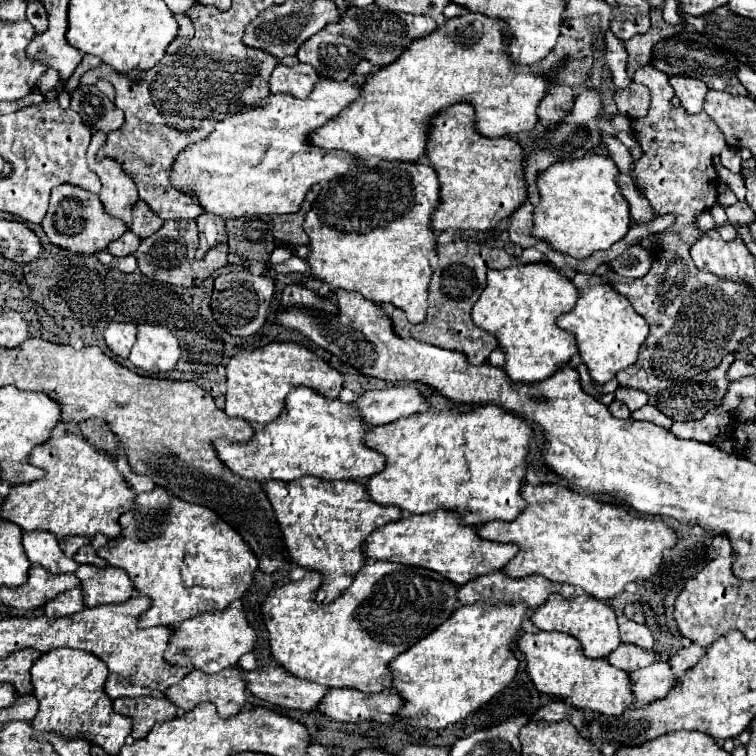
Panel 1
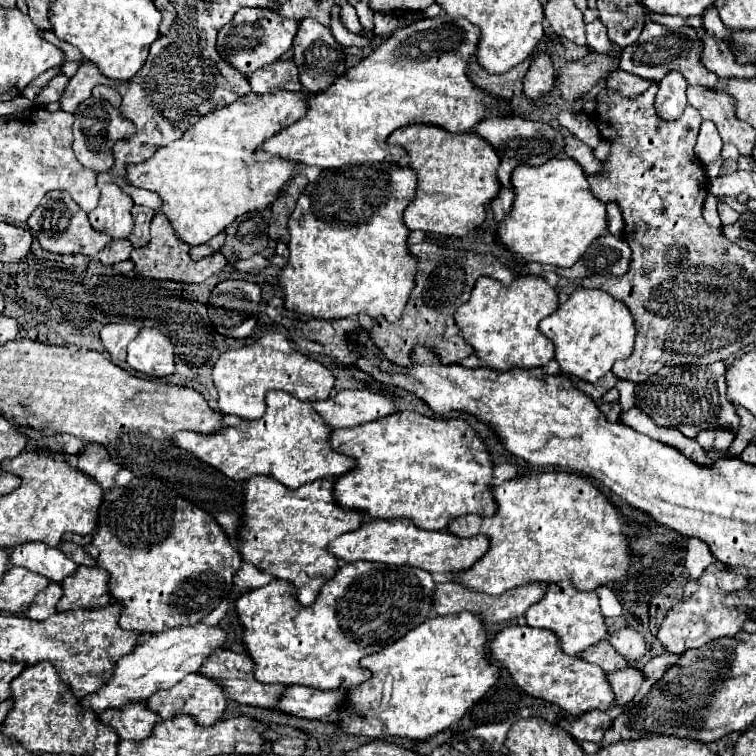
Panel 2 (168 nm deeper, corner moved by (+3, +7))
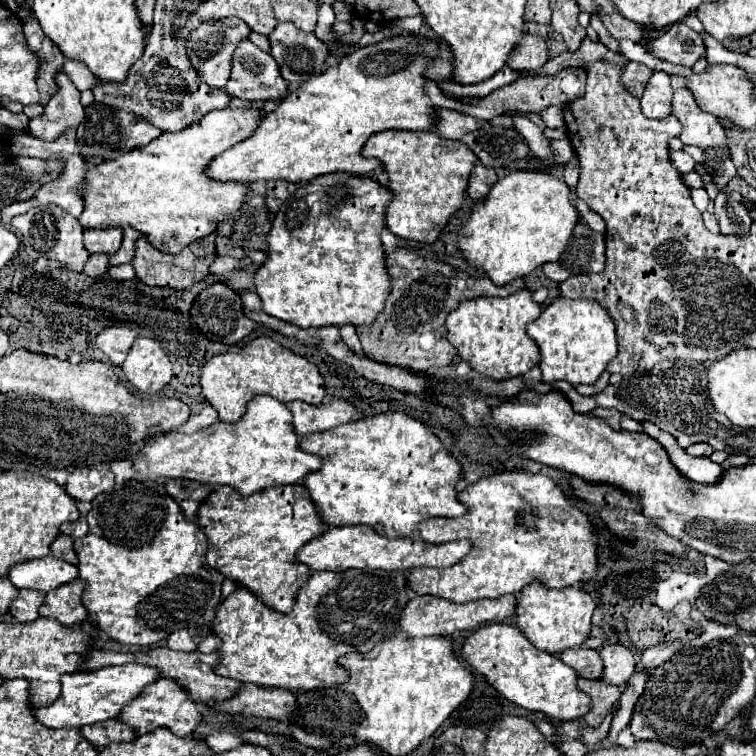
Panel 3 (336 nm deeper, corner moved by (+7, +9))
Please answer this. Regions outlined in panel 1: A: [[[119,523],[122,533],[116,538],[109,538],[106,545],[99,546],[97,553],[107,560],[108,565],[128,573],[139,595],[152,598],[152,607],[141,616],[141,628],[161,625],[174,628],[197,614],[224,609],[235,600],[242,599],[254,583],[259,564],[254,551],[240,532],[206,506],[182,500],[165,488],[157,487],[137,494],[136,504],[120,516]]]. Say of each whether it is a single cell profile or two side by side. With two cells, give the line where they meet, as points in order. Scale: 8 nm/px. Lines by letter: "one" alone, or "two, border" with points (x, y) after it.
A: one

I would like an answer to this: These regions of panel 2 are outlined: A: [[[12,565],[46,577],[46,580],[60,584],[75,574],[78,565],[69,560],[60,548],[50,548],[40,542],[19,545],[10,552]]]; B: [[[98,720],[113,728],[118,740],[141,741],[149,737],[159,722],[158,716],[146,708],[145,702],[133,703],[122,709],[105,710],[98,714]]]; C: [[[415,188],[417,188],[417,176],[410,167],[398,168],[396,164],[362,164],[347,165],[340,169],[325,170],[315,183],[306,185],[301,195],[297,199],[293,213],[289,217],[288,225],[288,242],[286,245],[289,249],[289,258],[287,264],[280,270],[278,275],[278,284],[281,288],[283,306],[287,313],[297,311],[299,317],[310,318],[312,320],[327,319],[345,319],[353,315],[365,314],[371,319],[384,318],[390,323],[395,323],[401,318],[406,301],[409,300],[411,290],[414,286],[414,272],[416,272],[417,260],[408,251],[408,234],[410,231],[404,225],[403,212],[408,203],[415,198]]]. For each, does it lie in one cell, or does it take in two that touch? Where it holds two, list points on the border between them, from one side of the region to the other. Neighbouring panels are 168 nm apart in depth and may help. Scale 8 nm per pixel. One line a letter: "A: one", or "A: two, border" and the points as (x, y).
A: one
B: one
C: one

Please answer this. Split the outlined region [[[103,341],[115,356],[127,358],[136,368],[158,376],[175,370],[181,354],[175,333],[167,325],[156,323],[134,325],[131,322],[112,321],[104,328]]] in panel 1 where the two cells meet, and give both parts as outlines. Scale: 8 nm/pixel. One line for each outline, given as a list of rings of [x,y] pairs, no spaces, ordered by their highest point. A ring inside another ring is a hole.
[[[110,322],[103,331],[103,341],[115,356],[127,358],[137,339],[137,325],[131,322]]]
[[[143,323],[137,325],[137,339],[127,359],[136,368],[160,376],[175,370],[180,354],[179,340],[170,327]]]

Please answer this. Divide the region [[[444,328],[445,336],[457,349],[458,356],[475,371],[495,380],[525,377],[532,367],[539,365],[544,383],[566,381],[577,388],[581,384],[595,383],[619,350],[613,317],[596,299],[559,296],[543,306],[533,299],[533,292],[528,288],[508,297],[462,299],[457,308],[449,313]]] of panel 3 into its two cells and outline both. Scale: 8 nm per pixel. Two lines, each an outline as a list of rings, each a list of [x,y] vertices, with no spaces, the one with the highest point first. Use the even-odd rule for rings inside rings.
[[[528,288],[508,297],[473,297],[462,299],[445,321],[445,336],[457,349],[458,356],[472,369],[491,379],[526,376],[541,361],[541,351],[527,335],[527,324],[535,321],[544,306],[533,299]]]
[[[559,296],[544,305],[541,315],[527,324],[526,331],[541,351],[538,365],[544,383],[566,381],[575,388],[581,384],[595,383],[619,350],[613,317],[596,299]]]

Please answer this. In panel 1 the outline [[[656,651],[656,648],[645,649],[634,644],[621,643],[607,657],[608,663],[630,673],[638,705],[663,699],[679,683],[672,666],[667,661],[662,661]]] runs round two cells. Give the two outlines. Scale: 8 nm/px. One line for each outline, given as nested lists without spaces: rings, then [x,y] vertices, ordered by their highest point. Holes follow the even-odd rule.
[[[621,643],[607,659],[608,663],[613,664],[616,668],[632,673],[656,662],[659,658],[659,652],[656,655],[656,651],[656,648],[645,649],[634,644]]]
[[[659,657],[656,662],[630,673],[638,705],[663,699],[678,683],[674,669]]]

